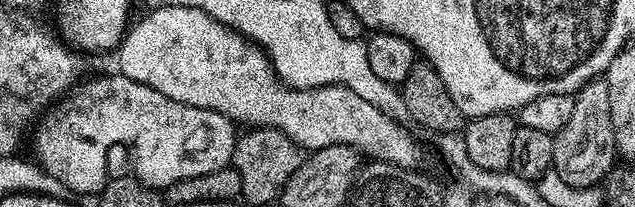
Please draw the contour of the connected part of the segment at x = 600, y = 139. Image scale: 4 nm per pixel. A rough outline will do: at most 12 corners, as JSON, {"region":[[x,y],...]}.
{"region":[[604,79],[573,96],[553,137],[552,171],[600,185],[617,147]]}

